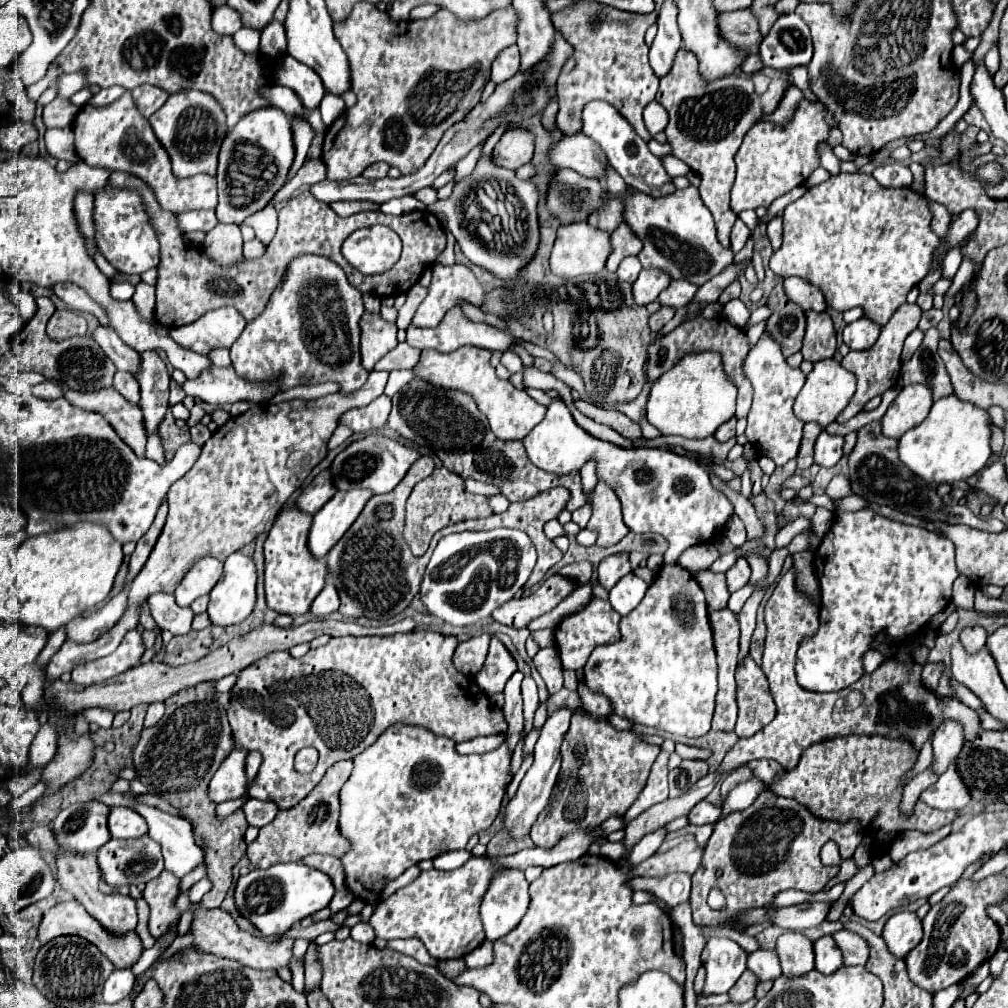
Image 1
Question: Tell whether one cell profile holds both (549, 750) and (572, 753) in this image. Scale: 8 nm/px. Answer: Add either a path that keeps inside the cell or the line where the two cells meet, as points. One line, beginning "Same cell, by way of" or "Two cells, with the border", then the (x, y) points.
Two cells, with the border (532, 828), (539, 815), (549, 804), (553, 789), (557, 784), (562, 765), (560, 748), (563, 737), (569, 730), (571, 717), (574, 714)

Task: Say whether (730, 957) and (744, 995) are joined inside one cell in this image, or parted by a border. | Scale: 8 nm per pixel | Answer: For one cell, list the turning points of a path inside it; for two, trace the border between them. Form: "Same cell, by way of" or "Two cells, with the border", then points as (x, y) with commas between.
Two cells, with the border (727, 994), (729, 989), (739, 980), (739, 977), (748, 970)

